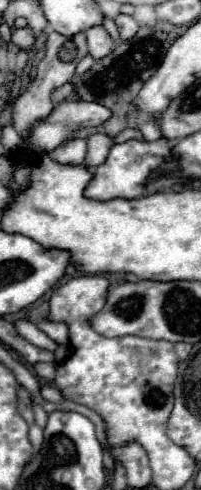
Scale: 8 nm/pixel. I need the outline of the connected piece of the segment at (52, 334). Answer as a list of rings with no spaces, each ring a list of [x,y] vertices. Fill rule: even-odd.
[[[41,321],[39,323],[39,329],[49,337],[53,339],[55,343],[67,343],[69,337],[67,337],[67,325],[65,323],[55,323],[55,321]]]

